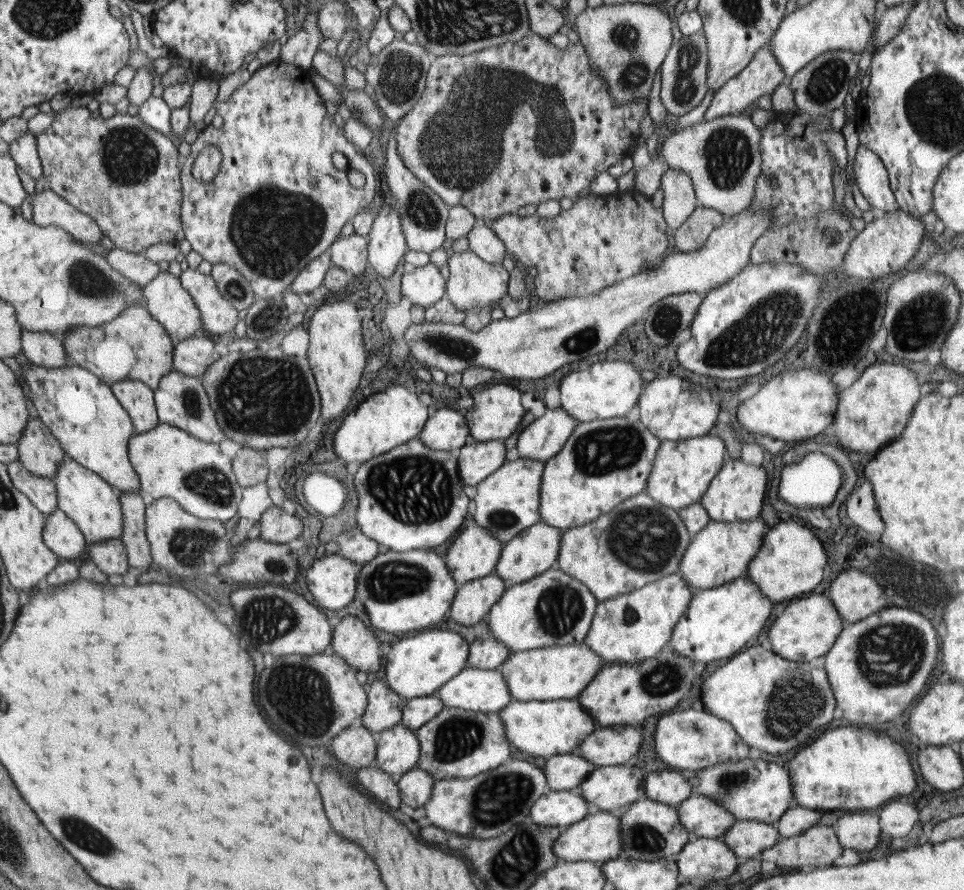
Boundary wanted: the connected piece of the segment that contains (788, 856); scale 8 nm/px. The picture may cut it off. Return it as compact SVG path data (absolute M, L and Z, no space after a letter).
M816 824L798 836L785 837L764 852L764 860L786 868L832 865L843 852L842 845L831 826Z

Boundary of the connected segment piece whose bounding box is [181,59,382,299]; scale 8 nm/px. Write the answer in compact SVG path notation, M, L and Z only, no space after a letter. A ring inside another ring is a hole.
M281 59L274 60L271 64L262 66L254 72L246 84L242 84L232 93L229 100L220 102L215 107L217 121L208 125L194 141L190 154L184 158L182 167L182 176L186 176L186 200L183 200L181 216L185 225L186 240L190 242L194 252L198 252L204 260L208 260L211 264L224 263L239 270L242 276L245 276L250 282L256 298L279 298L282 290L290 288L293 280L305 270L307 264L312 263L314 259L328 251L333 243L337 242L337 239L342 236L340 232L348 220L358 216L358 213L366 213L371 210L370 204L374 204L374 200L378 200L378 192L382 192L382 176L378 176L378 168L374 168L366 156L359 153L359 147L355 147L350 142L342 124L338 124L338 120L334 120L335 115L334 112L330 112L330 104L326 104L326 96L322 96L322 92L318 92L318 84L314 84L314 76L311 76L306 69L283 63ZM207 144L213 144L222 154L220 172L216 174L216 178L212 182L198 181L192 176L194 161ZM334 152L340 152L346 156L349 162L346 170L337 170L334 167L332 163ZM350 170L357 170L365 176L365 186L362 190L353 188L348 181Z

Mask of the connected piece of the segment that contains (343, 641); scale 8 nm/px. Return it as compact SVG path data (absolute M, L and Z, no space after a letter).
M346 616L338 626L334 627L331 652L341 657L358 672L376 673L380 670L380 654L378 640L358 618Z

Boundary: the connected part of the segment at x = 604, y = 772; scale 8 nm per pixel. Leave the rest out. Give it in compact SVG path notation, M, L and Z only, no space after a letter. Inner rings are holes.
M616 765L597 767L585 782L578 787L577 791L585 797L592 810L620 813L630 805L630 802L636 801L636 798L640 798L644 794L644 787L644 774L642 774L640 768Z

